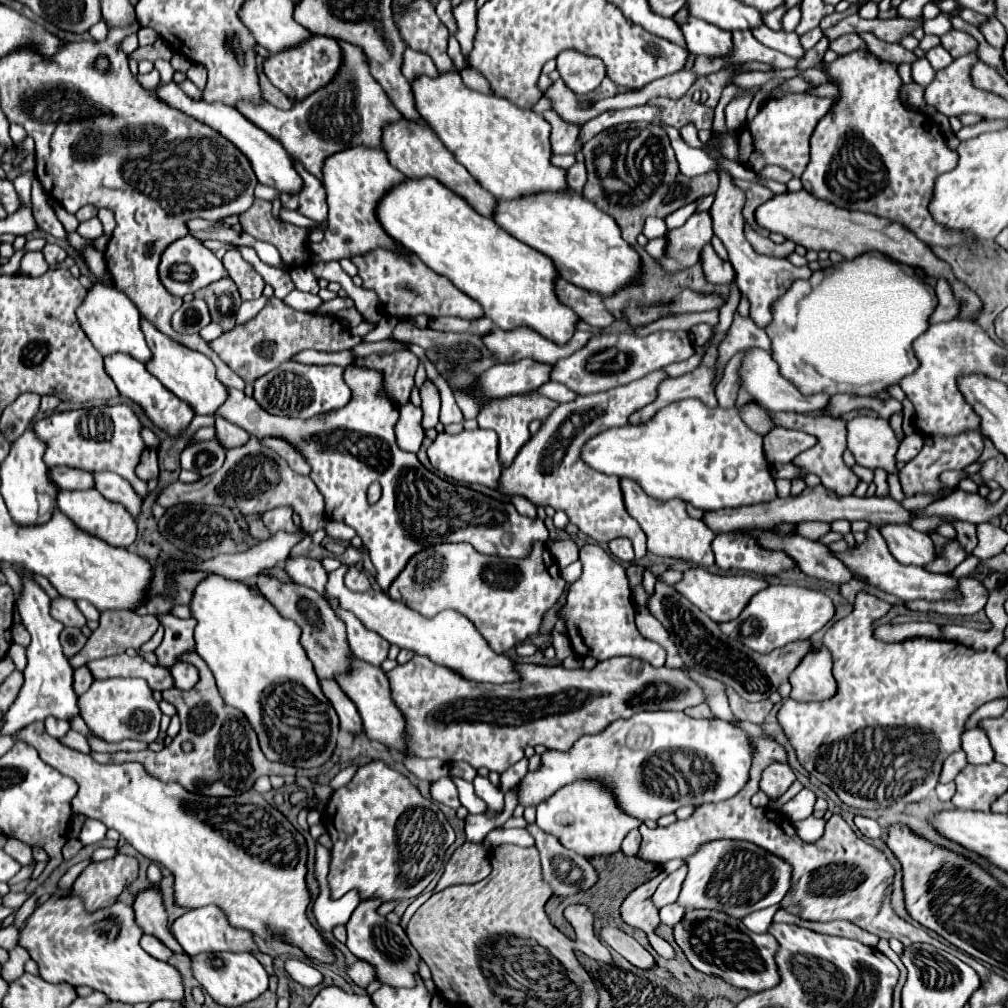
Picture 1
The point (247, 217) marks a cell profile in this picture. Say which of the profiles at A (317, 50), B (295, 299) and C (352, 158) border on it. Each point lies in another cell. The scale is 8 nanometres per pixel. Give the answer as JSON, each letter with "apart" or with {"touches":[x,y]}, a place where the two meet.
{"A":"apart","B":"apart","C":{"touches":[309,252]}}

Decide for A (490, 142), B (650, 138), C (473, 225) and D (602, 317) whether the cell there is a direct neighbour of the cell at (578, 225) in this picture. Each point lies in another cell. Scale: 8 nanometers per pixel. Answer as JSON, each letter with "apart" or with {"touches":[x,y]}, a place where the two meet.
{"A":{"touches":[532,193]},"B":{"touches":[608,215]},"C":{"touches":[526,245]},"D":{"touches":[580,286]}}

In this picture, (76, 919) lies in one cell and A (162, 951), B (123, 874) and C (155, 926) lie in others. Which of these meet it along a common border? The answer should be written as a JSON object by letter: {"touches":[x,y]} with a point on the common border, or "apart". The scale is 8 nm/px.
{"A":{"touches":[148,952]},"B":{"touches":[91,910]},"C":{"touches":[136,920]}}

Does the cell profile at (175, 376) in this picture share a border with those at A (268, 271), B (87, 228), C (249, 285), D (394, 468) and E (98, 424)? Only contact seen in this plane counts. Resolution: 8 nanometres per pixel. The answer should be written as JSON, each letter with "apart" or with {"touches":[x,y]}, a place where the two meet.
{"A":"apart","B":"apart","C":"apart","D":{"touches":[224,401]},"E":"apart"}

